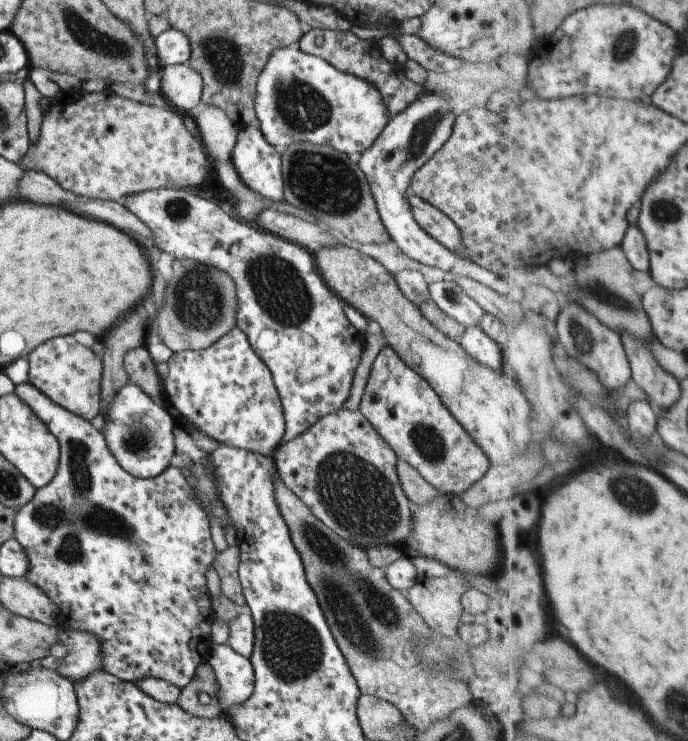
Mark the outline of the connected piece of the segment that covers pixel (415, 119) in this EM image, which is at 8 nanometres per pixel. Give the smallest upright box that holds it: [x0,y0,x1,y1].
[357,89,525,297]

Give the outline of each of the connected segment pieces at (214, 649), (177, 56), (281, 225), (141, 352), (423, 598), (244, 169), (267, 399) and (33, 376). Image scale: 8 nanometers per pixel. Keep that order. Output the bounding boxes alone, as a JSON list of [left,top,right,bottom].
[[207,643,254,724],[153,28,190,67],[252,208,341,253],[122,345,166,406],[405,573,469,638],[230,125,283,200],[166,326,282,457],[26,336,102,422]]

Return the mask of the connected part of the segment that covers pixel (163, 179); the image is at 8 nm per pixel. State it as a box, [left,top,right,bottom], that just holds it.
[16,88,212,202]

